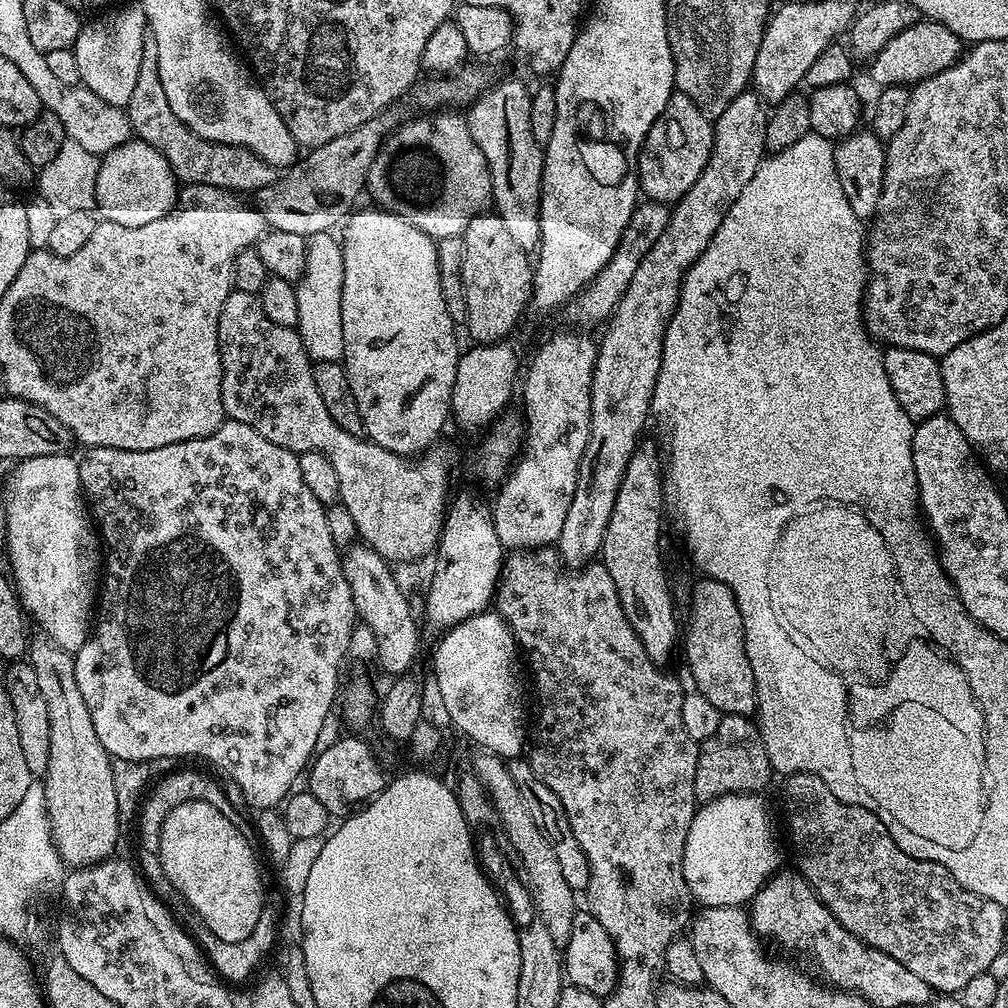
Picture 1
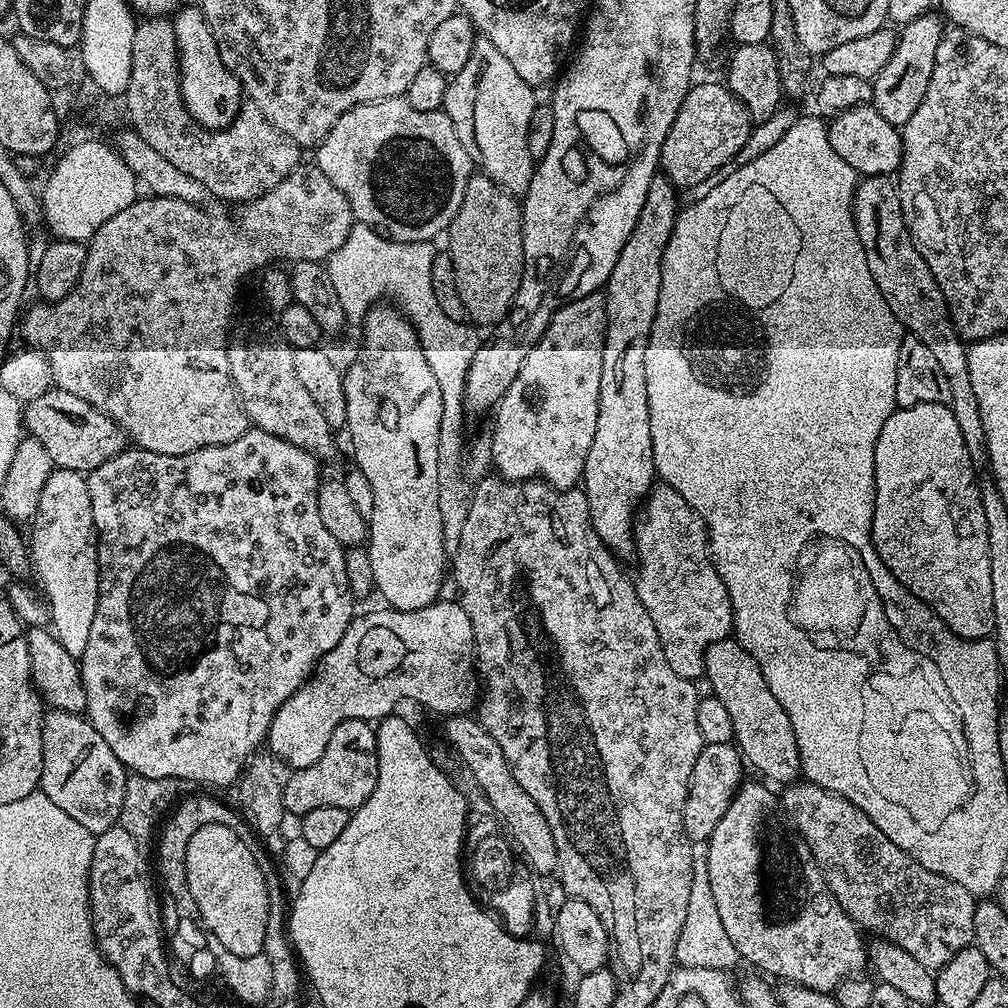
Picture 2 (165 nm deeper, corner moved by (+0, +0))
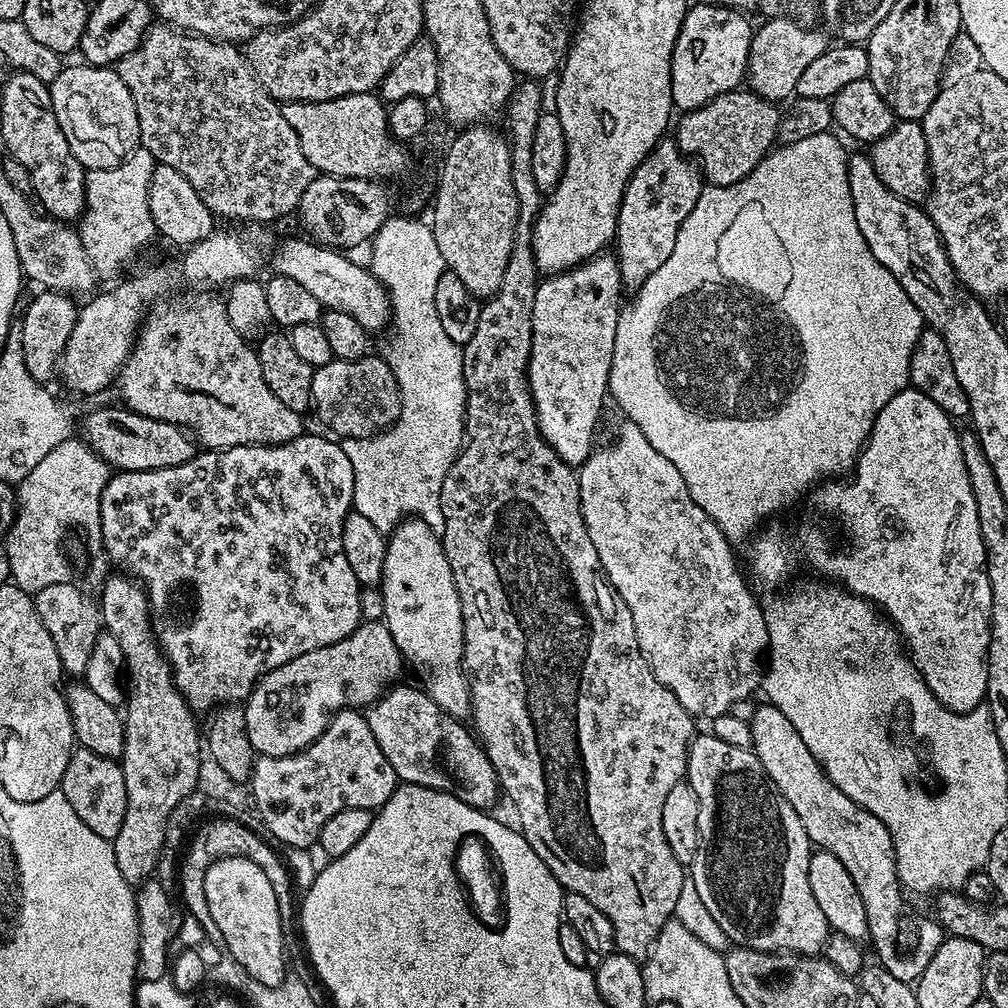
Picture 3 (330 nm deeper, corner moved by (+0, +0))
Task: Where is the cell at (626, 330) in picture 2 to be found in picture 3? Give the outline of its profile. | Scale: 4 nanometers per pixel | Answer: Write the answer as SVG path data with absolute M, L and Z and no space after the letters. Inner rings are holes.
M675 139L659 140L647 158L634 170L624 191L616 219L614 255L620 268L620 283L625 289L640 288L674 250L682 222L694 210L702 191L702 173L676 144Z

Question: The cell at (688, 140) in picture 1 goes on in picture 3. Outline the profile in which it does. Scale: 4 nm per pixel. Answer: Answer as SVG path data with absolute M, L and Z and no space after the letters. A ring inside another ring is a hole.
M751 90L718 94L718 98L706 102L701 108L695 108L692 112L683 113L679 117L680 125L676 128L674 139L685 156L694 158L703 179L709 185L730 186L734 182L742 182L742 178L749 176L777 143L782 112L780 108L779 110L776 108L779 107L773 101L762 98Z

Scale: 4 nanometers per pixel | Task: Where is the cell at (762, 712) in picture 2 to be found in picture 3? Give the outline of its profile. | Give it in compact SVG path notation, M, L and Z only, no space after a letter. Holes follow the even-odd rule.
M767 702L761 704L761 708L750 716L751 749L758 762L762 762L782 798L794 806L794 814L802 818L802 826L813 845L834 854L834 858L850 870L850 878L854 878L854 886L858 886L858 894L862 894L866 906L868 940L876 951L875 959L890 970L894 978L909 982L919 980L926 966L930 966L930 958L934 958L938 946L945 940L946 933L935 922L927 924L908 905L909 897L902 891L896 875L896 855L886 826L834 786L814 754L810 754L810 746L806 746L798 730L794 730L794 722L790 722L782 710Z

